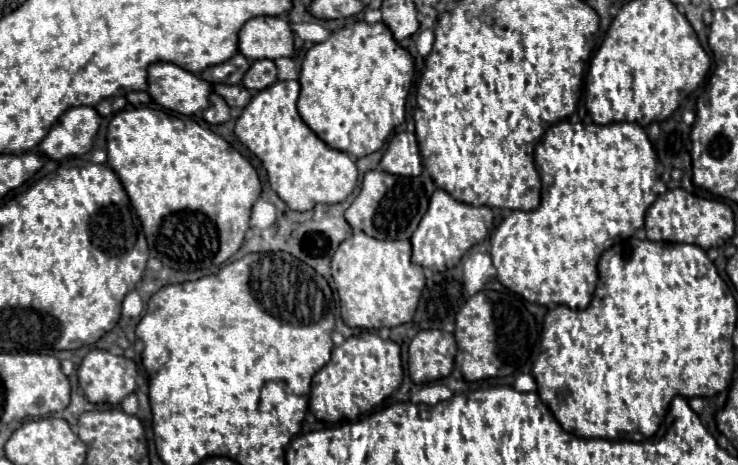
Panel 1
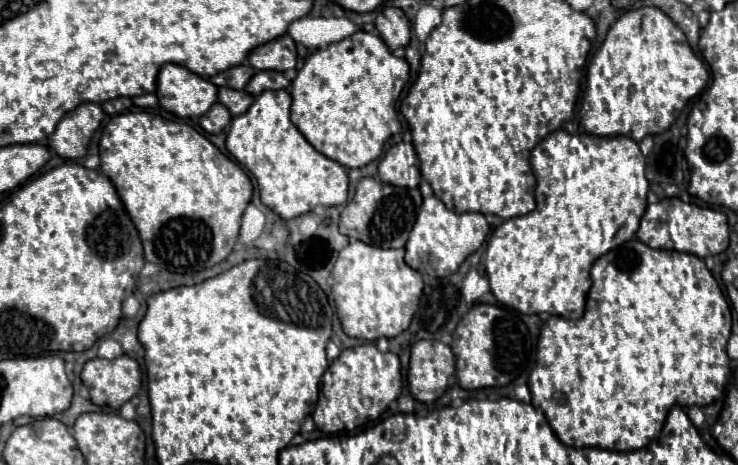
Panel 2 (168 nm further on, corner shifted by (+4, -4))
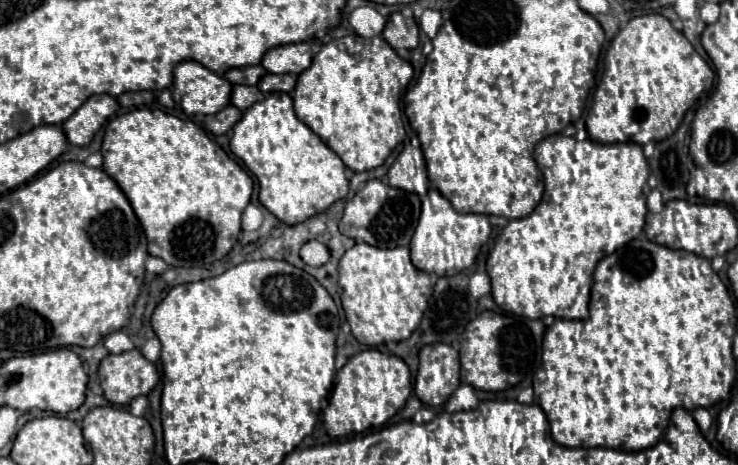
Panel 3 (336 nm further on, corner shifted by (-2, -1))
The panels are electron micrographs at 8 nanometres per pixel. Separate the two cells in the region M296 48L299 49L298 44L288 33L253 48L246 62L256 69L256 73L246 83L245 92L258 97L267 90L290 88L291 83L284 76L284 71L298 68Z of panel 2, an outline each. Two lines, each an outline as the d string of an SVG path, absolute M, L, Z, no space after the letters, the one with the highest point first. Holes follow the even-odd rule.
M287 34L278 36L270 42L260 44L260 47L253 48L248 56L247 63L250 63L256 71L277 70L282 72L298 68L296 64L297 43Z
M277 70L256 71L252 79L246 83L245 92L258 97L259 94L267 90L283 90L290 88L290 81L284 73Z

